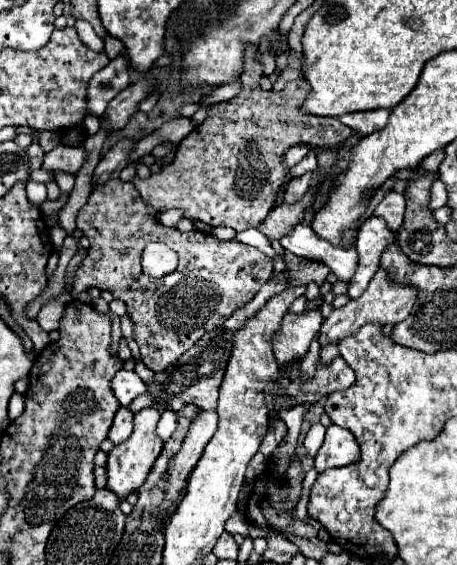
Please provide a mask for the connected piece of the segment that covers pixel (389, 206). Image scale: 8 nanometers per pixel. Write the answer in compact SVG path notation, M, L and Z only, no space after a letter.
M389 190L375 208L375 216L381 216L393 232L401 226L403 214L405 214L405 196L395 190Z

